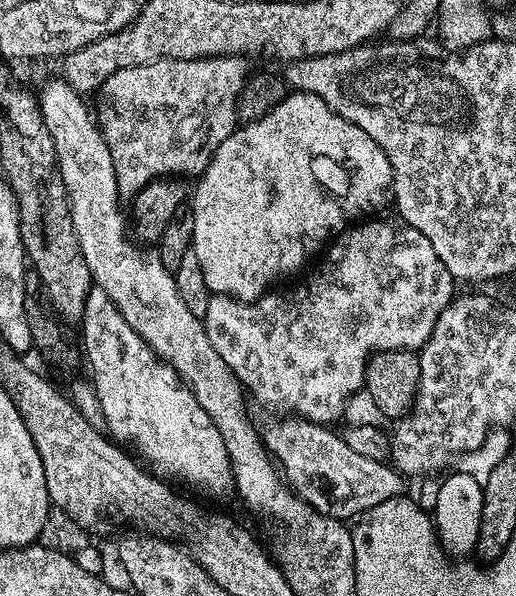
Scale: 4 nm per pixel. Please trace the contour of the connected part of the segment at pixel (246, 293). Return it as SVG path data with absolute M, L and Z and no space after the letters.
M292 90L279 103L276 103L271 110L264 113L259 119L244 122L233 134L225 137L221 145L211 155L209 165L198 176L196 187L193 187L193 194L189 199L189 210L193 221L193 237L191 238L191 250L197 253L197 261L201 264L201 274L205 277L205 285L212 295L228 295L234 299L239 299L242 303L252 303L255 299L260 299L262 295L268 294L270 283L278 281L282 275L287 275L290 271L299 271L311 258L324 250L325 245L341 231L348 227L374 216L383 206L388 206L391 189L391 165L385 149L365 133L357 125L353 125L345 117L341 117L338 111L329 109L321 97L313 93Z

